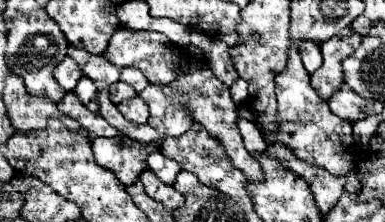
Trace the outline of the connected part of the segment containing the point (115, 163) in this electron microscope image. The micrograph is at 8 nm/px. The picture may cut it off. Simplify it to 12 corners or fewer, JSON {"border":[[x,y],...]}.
{"border":[[126,135],[92,141],[94,159],[124,185],[138,181],[158,145]]}

